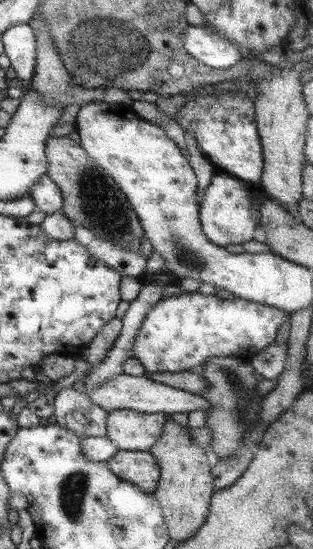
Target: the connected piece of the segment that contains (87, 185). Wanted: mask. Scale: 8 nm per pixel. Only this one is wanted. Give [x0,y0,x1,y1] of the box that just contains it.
[46,136,144,251]

